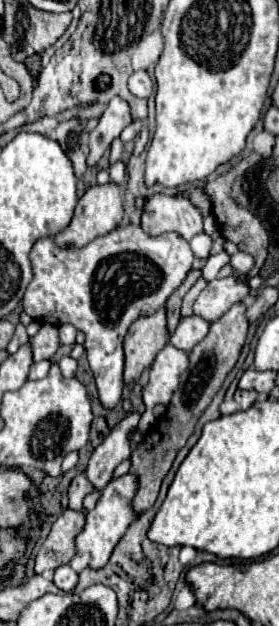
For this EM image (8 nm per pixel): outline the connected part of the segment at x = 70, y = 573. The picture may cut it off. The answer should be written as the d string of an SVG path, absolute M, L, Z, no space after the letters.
M64 564L64 566L56 568L56 574L54 574L54 584L56 584L60 590L70 592L70 590L74 590L74 586L78 584L78 574L76 574L76 572L74 572L68 564Z

